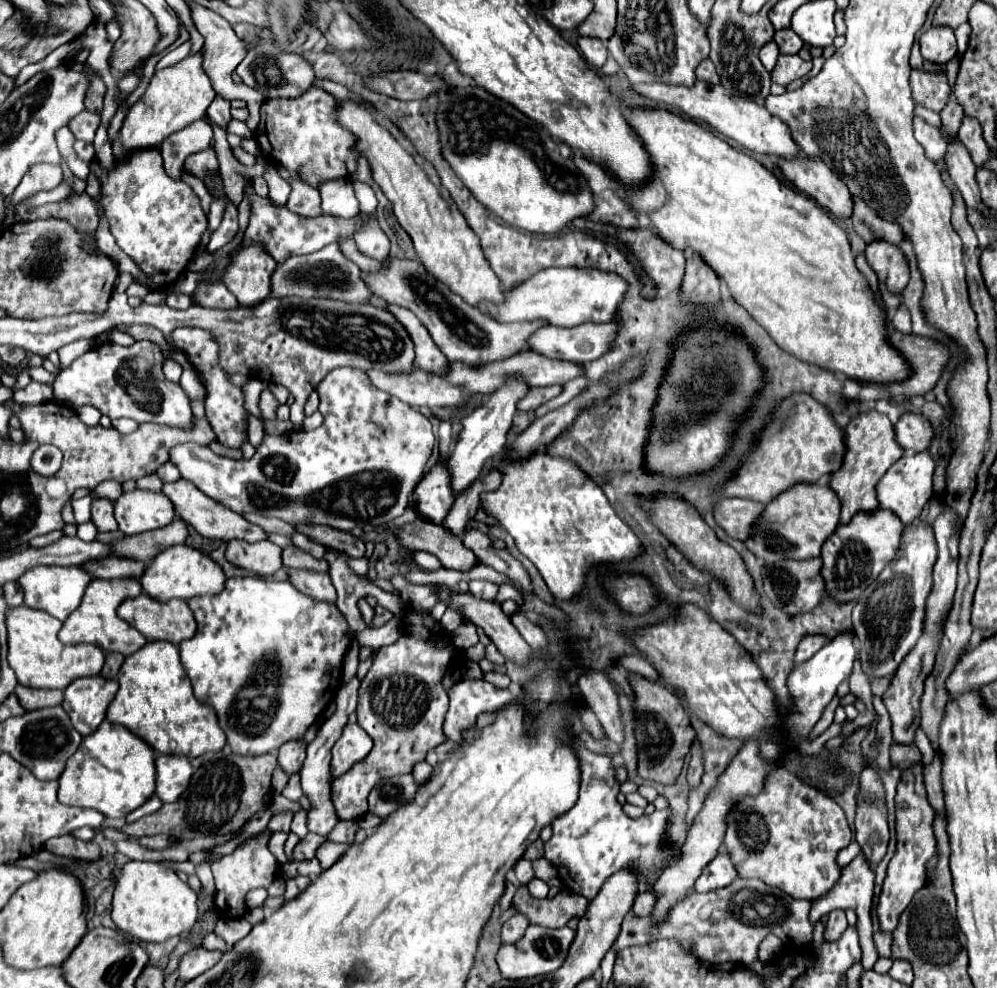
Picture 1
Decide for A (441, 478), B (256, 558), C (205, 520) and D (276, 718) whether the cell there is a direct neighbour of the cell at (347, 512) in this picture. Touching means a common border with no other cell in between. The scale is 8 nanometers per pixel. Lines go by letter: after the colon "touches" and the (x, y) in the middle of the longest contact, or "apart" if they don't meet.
A: touches (415, 486)
B: apart
C: touches (210, 497)
D: apart

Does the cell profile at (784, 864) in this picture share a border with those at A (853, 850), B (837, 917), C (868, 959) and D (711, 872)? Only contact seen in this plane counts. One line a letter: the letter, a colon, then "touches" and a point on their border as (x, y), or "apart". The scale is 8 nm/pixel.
A: touches (839, 852)
B: apart
C: touches (831, 888)
D: touches (731, 861)

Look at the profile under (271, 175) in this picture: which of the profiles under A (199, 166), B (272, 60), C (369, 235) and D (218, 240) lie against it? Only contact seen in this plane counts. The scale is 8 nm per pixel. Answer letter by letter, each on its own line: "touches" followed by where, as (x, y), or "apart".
A: apart
B: apart
C: apart
D: apart

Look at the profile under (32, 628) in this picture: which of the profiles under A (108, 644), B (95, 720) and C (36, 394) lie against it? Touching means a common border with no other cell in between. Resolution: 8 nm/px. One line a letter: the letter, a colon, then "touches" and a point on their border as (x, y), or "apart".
A: touches (77, 643)
B: touches (79, 678)
C: apart

